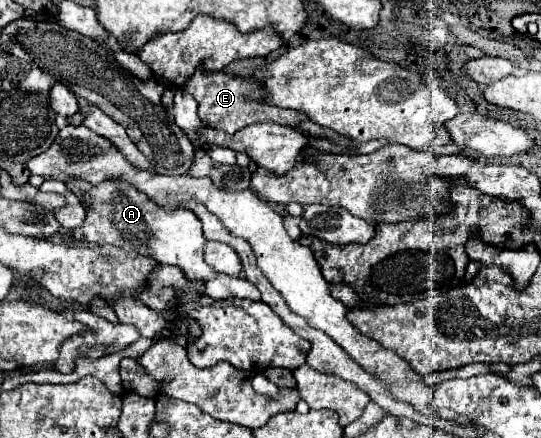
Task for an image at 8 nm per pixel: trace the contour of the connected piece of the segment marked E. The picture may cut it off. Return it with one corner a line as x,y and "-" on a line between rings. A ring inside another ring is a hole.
197,70
185,84
189,94
197,100
199,104
199,118
203,124
225,130
229,134
237,132
243,126
257,124
257,122
277,122
283,126
297,126
303,122
307,116
301,116
301,112
285,110
285,108
275,108
269,104
261,104
259,96
263,94
261,86
251,80
251,78
235,78
225,72
205,72

